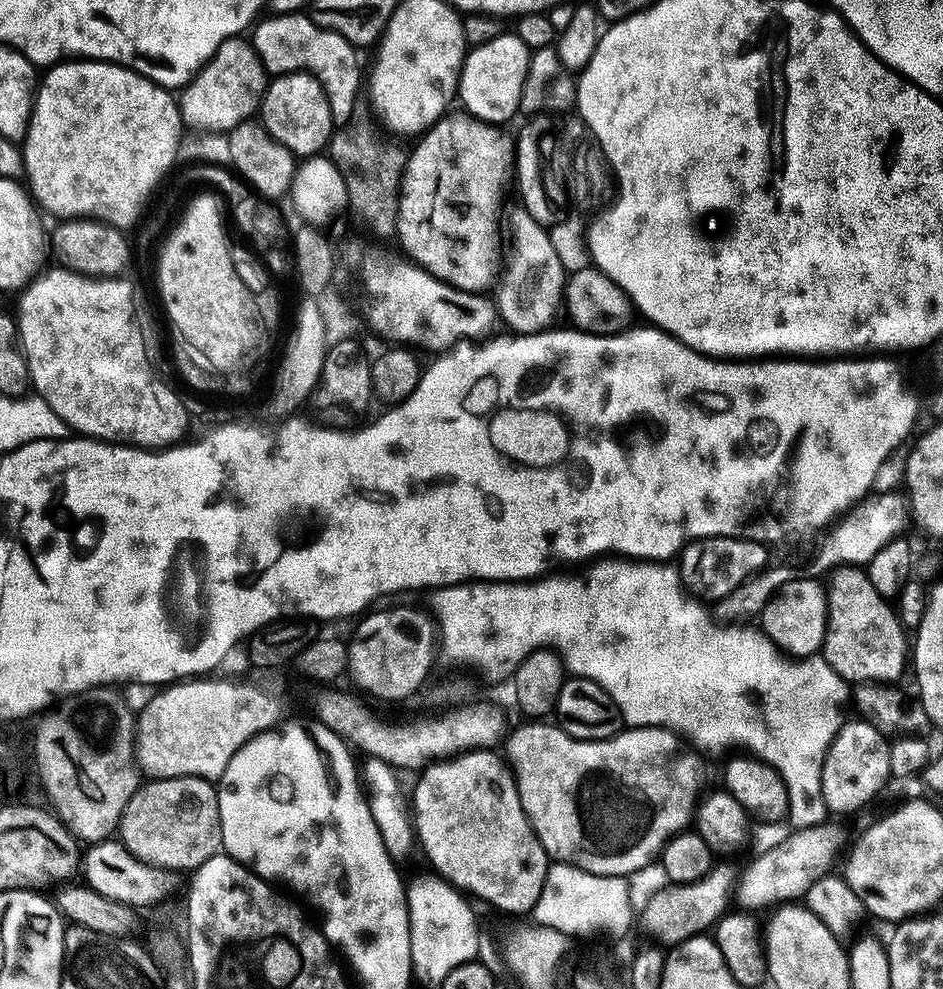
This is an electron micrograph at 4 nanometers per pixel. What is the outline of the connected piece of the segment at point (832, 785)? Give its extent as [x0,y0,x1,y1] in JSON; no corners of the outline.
[822,718,892,813]

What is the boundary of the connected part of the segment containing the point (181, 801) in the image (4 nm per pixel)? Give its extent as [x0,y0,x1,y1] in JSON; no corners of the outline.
[118,776,224,870]

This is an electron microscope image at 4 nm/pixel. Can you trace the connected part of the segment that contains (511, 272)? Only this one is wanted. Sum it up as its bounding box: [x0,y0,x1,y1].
[494,210,566,334]

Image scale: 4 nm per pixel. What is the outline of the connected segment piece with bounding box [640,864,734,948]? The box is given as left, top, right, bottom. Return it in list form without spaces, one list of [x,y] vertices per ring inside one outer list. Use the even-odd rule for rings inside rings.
[[[715,865],[708,875],[698,883],[689,885],[667,885],[661,887],[650,902],[640,912],[640,922],[645,932],[654,940],[653,943],[664,948],[673,948],[692,936],[701,935],[725,913],[725,906],[734,886],[734,874],[726,866]],[[709,926],[709,928],[707,928]]]

